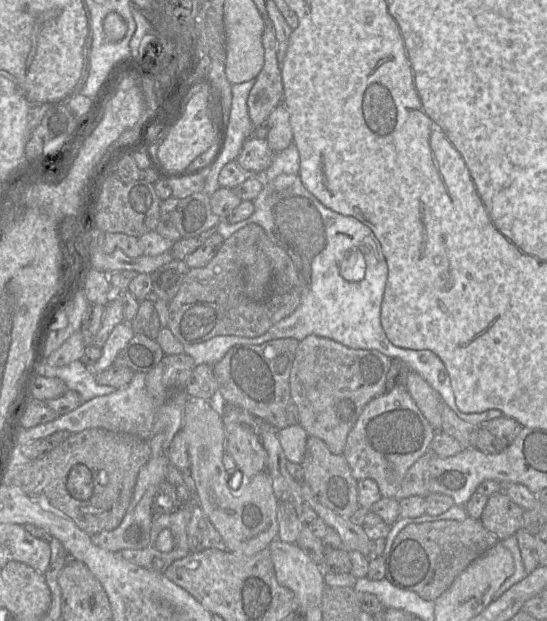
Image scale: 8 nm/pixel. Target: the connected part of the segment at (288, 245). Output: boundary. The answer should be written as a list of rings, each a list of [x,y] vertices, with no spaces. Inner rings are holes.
[[[280,174],[271,181],[264,181],[263,189],[253,200],[253,204],[254,212],[249,218],[234,224],[226,220],[220,220],[217,224],[217,233],[221,234],[225,240],[248,224],[261,226],[268,238],[287,252],[299,273],[301,281],[300,305],[291,315],[274,324],[265,334],[259,337],[247,338],[234,335],[219,335],[199,344],[183,345],[185,353],[194,359],[196,366],[207,364],[213,367],[234,346],[260,345],[267,341],[281,338],[294,338],[301,341],[307,336],[315,335],[332,339],[354,349],[378,350],[390,359],[400,358],[409,366],[411,371],[418,373],[425,379],[439,394],[441,400],[460,419],[466,422],[480,426],[484,421],[503,416],[502,412],[497,409],[470,414],[461,412],[455,402],[448,371],[438,355],[428,349],[414,350],[397,347],[388,340],[380,320],[388,266],[381,244],[369,227],[355,217],[339,214],[324,206],[304,187],[298,174]]]

